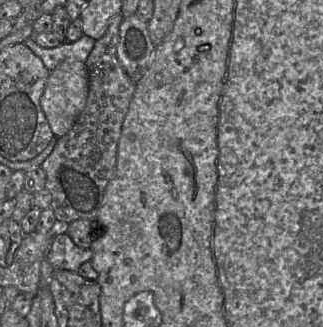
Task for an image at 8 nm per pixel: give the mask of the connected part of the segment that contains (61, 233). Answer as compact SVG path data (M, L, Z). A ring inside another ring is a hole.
M58 226L46 254L46 259L55 270L78 272L81 265L91 262L92 258L91 248L80 248L66 233L66 227Z

